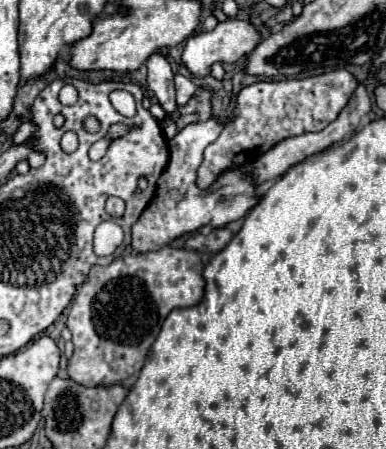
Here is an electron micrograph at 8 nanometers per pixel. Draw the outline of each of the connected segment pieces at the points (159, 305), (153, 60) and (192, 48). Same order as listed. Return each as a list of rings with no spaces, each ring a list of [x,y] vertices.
[[[163,247],[159,251],[149,253],[131,253],[121,259],[115,259],[107,267],[93,267],[89,271],[87,281],[79,287],[77,297],[71,305],[67,327],[73,335],[75,353],[69,359],[67,371],[69,377],[85,387],[97,385],[113,385],[121,383],[127,377],[141,371],[145,363],[145,355],[151,349],[153,341],[159,335],[159,329],[165,317],[177,307],[193,307],[203,299],[205,279],[203,279],[203,263],[195,251]]]
[[[159,53],[151,55],[147,61],[147,85],[159,99],[159,105],[165,109],[165,113],[175,111],[175,87],[173,87],[173,71],[167,59]]]
[[[227,19],[227,21],[219,23],[213,31],[191,35],[187,39],[187,47],[183,49],[181,61],[183,61],[183,65],[187,67],[187,71],[193,77],[203,79],[203,77],[207,77],[211,73],[213,63],[235,63],[243,55],[249,55],[257,47],[259,41],[261,41],[261,37],[257,35],[253,23],[239,21],[239,19]]]

